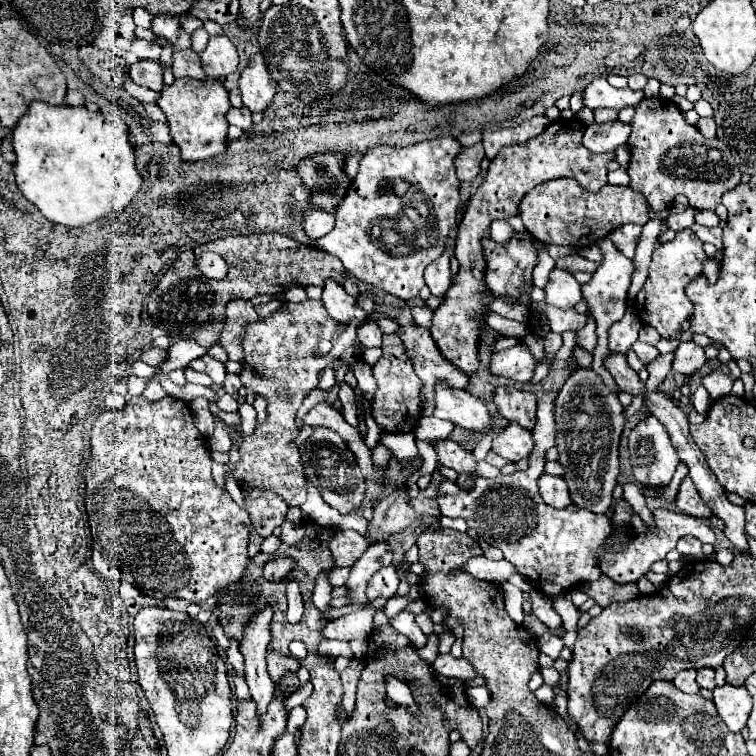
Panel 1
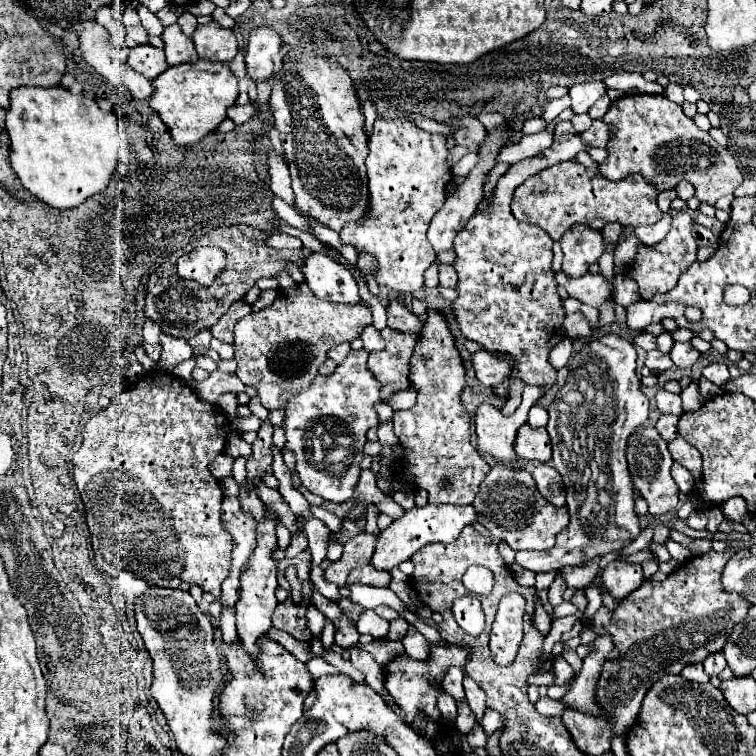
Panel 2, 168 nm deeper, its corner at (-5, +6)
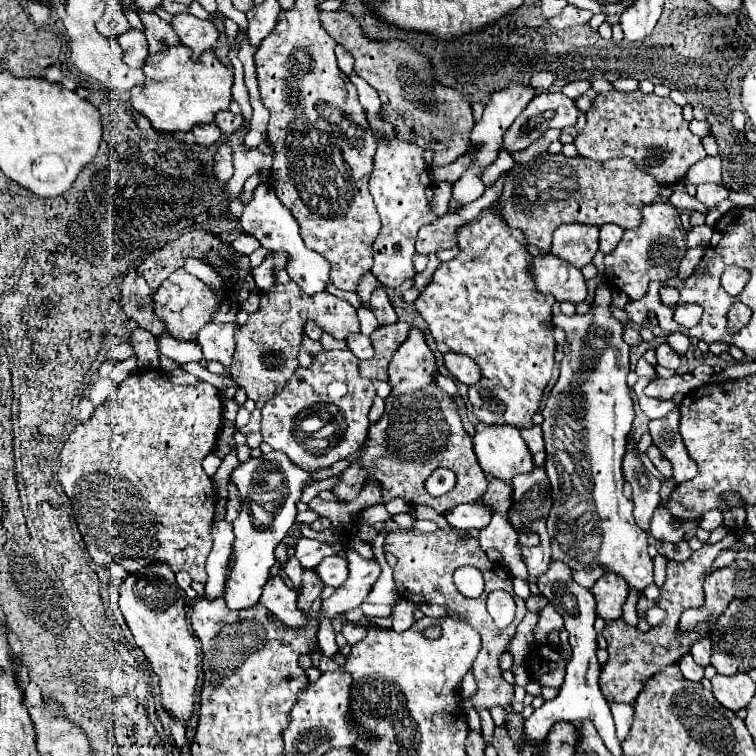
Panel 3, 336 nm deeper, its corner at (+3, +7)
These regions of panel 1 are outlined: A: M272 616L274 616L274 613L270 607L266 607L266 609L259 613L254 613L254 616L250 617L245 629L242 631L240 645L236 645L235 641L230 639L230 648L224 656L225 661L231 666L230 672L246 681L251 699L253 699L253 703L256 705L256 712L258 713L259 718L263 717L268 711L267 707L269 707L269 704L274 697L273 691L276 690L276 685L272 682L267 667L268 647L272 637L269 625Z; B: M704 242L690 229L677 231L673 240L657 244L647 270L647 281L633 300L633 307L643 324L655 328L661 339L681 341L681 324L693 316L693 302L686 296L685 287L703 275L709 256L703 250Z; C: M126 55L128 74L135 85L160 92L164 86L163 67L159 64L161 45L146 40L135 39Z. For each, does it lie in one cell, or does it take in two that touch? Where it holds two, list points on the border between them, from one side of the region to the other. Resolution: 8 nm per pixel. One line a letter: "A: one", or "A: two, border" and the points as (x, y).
A: two, border (240, 645), (238, 649), (242, 659), (244, 678)
B: one
C: two, border (157, 61), (138, 59), (127, 66)

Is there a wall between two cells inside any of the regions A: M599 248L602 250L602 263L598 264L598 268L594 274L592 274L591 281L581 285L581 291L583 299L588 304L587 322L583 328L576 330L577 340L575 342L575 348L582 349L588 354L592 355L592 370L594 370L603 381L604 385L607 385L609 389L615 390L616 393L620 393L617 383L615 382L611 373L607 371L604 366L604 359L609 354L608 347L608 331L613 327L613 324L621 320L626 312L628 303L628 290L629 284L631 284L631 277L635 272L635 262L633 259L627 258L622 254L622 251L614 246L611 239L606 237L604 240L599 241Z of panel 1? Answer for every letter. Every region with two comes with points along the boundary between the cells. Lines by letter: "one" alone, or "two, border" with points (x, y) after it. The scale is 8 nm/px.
A: two, border (589, 312), (596, 324), (595, 332), (597, 336), (592, 354)

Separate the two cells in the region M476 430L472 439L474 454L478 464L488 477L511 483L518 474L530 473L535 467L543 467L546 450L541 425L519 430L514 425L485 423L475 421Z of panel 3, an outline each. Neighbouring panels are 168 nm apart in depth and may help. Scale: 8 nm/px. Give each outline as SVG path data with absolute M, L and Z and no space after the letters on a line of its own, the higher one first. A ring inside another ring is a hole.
M475 421L476 430L472 439L474 454L478 464L486 472L488 477L511 483L512 478L518 474L530 473L534 469L534 463L526 442L522 440L520 430L514 425L485 423Z
M533 425L533 427L521 429L520 435L531 453L534 466L543 467L546 450L541 425Z

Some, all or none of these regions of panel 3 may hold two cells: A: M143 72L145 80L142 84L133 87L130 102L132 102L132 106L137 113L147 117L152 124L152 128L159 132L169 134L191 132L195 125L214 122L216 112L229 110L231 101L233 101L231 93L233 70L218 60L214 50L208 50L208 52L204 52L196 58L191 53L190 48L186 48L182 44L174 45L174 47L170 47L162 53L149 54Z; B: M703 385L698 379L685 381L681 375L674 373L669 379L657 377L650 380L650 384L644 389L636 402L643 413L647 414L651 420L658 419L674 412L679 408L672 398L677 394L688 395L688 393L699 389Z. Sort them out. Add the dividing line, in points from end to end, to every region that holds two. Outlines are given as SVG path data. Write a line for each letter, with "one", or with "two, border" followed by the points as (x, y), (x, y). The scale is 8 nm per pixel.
A: one
B: two, border (643, 394), (657, 397), (671, 400)

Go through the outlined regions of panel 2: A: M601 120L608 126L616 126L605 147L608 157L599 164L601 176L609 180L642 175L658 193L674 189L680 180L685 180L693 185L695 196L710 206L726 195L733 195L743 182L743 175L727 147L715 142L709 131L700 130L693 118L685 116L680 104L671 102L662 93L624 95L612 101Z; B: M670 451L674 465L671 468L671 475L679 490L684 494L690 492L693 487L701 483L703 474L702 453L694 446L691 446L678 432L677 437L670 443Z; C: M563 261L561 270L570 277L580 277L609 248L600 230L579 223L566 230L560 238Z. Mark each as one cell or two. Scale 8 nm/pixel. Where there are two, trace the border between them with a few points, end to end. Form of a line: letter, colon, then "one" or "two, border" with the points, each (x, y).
A: one
B: two, border (675, 463), (680, 463), (688, 471), (695, 484)
C: one

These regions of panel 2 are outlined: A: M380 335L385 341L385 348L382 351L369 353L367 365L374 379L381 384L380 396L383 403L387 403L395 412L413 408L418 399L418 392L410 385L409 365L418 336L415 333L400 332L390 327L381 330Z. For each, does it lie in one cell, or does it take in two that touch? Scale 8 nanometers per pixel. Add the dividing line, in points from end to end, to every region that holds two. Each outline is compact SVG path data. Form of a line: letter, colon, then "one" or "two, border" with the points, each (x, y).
A: two, border (411, 386), (396, 391), (387, 402)

